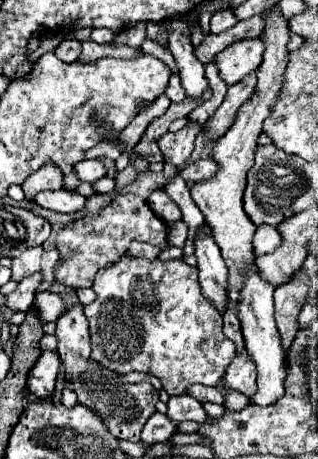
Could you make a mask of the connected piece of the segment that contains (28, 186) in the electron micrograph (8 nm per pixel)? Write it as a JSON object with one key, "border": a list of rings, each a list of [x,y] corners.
{"border":[[[52,164],[40,168],[32,176],[28,176],[22,184],[26,200],[34,200],[34,194],[42,190],[60,190],[60,188],[62,188],[62,172]]]}

